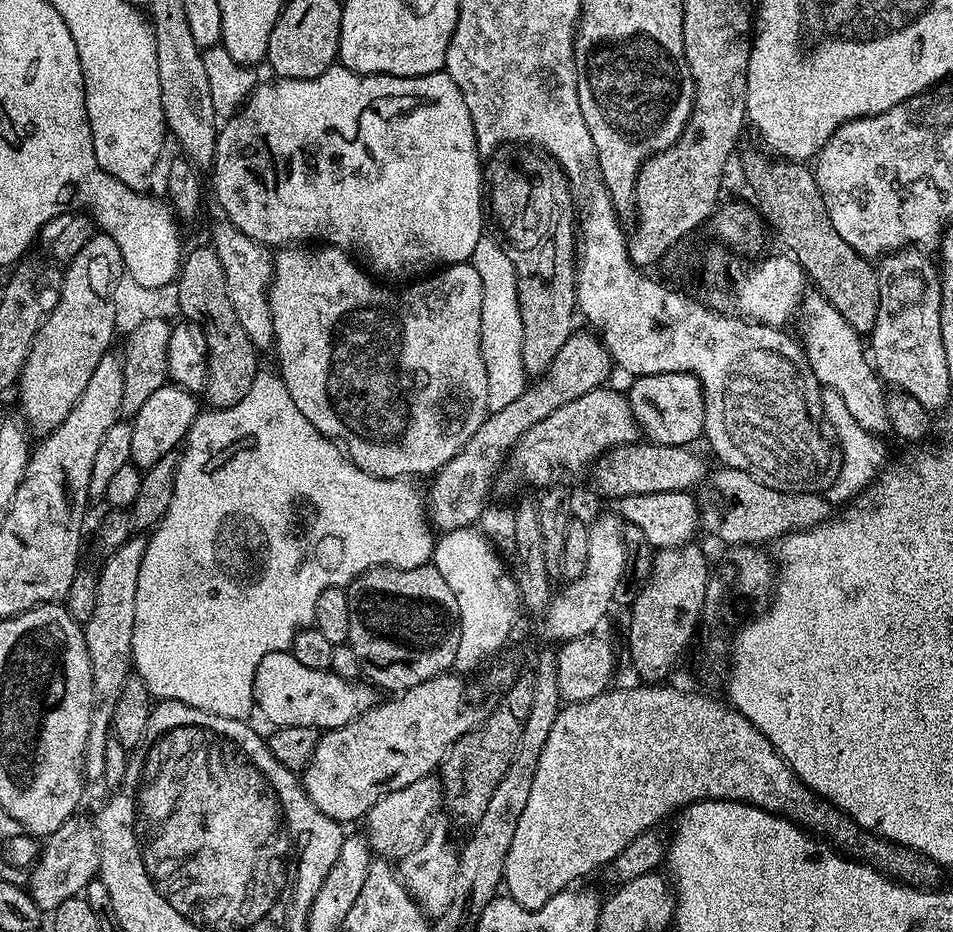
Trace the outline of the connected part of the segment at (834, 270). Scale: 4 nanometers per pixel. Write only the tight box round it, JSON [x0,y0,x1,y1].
[742,152,880,333]

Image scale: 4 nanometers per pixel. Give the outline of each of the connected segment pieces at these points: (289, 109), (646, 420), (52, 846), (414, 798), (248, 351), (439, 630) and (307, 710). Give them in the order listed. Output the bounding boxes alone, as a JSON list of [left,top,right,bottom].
[[210,66,486,278],[626,372,704,448],[26,814,100,914],[366,776,443,858],[174,246,258,408],[346,563,460,694],[252,651,378,730]]

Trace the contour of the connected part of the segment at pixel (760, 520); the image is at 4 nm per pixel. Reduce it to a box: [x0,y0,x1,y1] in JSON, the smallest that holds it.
[698,468,829,546]

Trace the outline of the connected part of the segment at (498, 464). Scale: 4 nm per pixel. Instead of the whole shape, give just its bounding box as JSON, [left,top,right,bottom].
[426,331,614,533]

